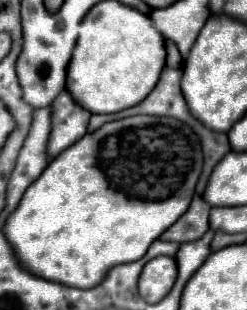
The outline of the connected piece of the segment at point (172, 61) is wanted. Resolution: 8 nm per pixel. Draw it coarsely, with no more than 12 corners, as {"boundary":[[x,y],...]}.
{"boundary":[[165,40],[169,68],[181,68],[181,54],[171,40]]}

